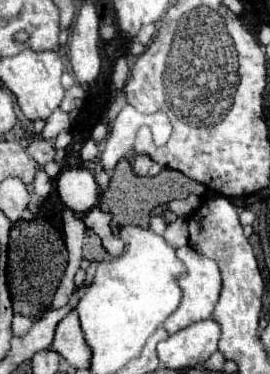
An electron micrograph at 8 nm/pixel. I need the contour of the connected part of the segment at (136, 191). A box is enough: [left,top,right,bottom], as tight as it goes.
[100,159,206,229]

